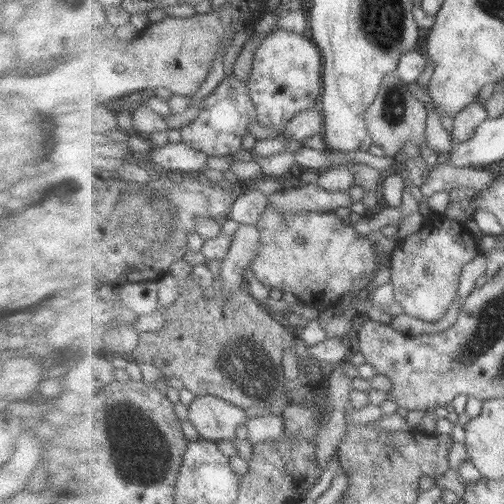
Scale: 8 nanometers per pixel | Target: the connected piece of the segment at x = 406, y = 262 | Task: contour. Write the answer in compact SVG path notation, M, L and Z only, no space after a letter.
M432 213L422 228L400 242L391 256L391 282L404 312L426 322L440 322L458 298L464 266L480 256L478 242L466 223Z

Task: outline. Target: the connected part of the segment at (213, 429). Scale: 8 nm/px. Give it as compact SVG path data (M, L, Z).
M212 395L195 397L190 406L189 420L201 438L224 442L234 442L238 427L250 422L250 418L246 416L246 409Z

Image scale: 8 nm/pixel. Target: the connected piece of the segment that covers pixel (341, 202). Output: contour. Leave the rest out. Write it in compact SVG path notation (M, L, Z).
M318 183L295 185L268 197L270 197L270 205L276 205L284 213L329 213L339 208L348 208L353 204L348 189L328 191Z

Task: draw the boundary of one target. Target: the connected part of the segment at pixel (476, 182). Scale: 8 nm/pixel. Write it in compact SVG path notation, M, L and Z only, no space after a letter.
M450 160L425 171L423 194L428 199L439 192L452 192L454 189L474 189L484 191L496 181L494 174L484 168L458 167Z

